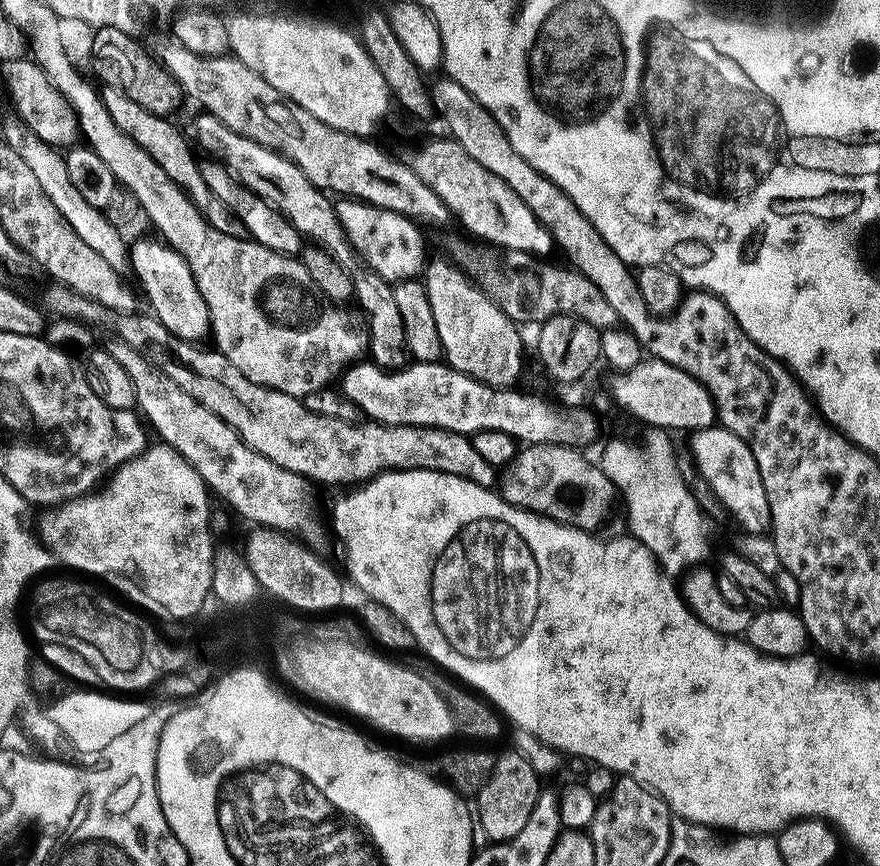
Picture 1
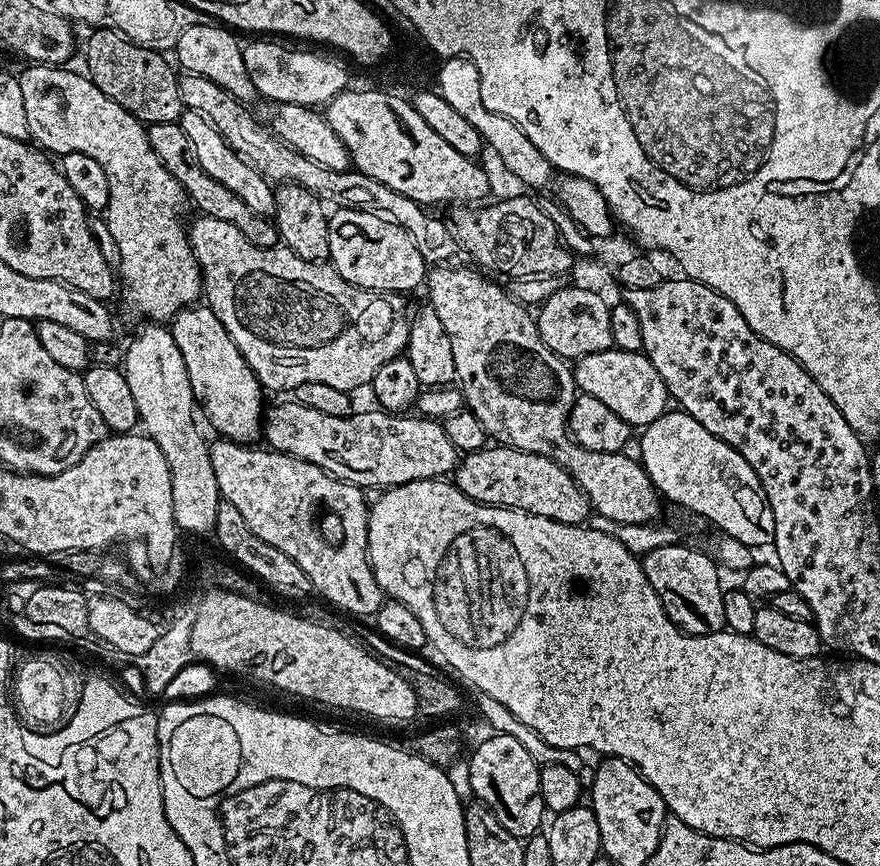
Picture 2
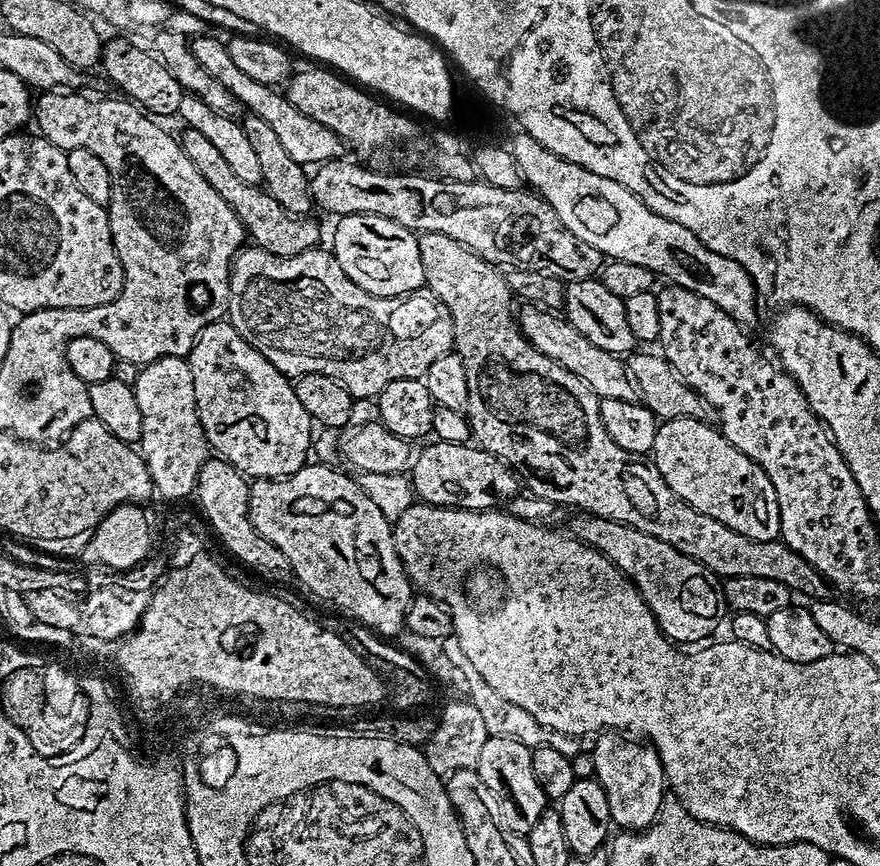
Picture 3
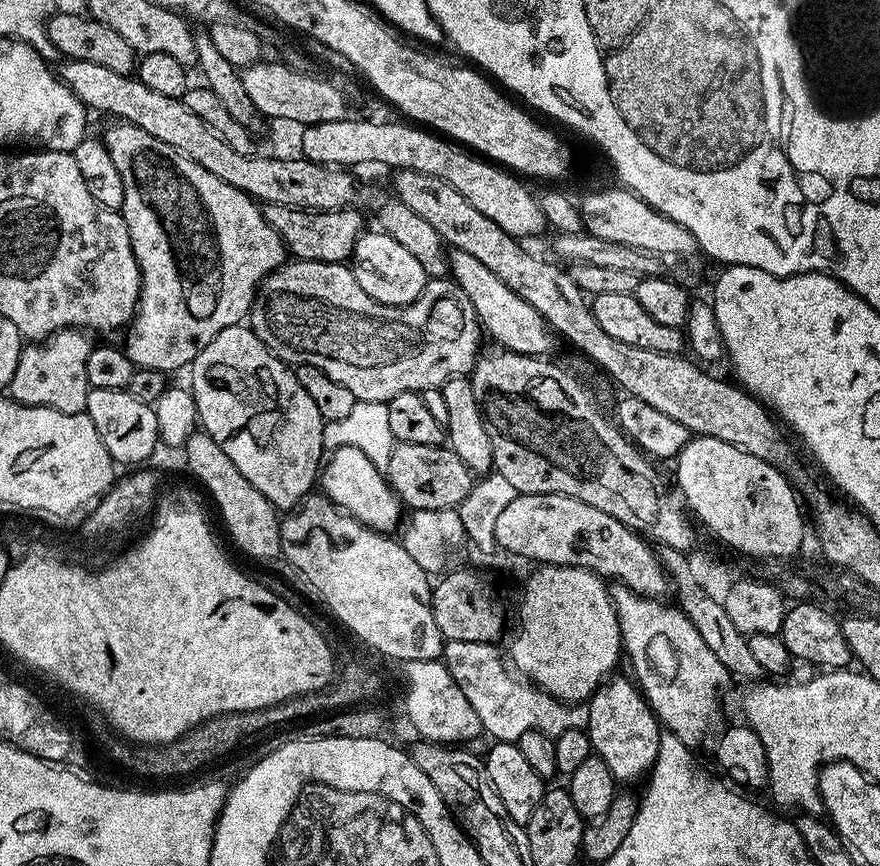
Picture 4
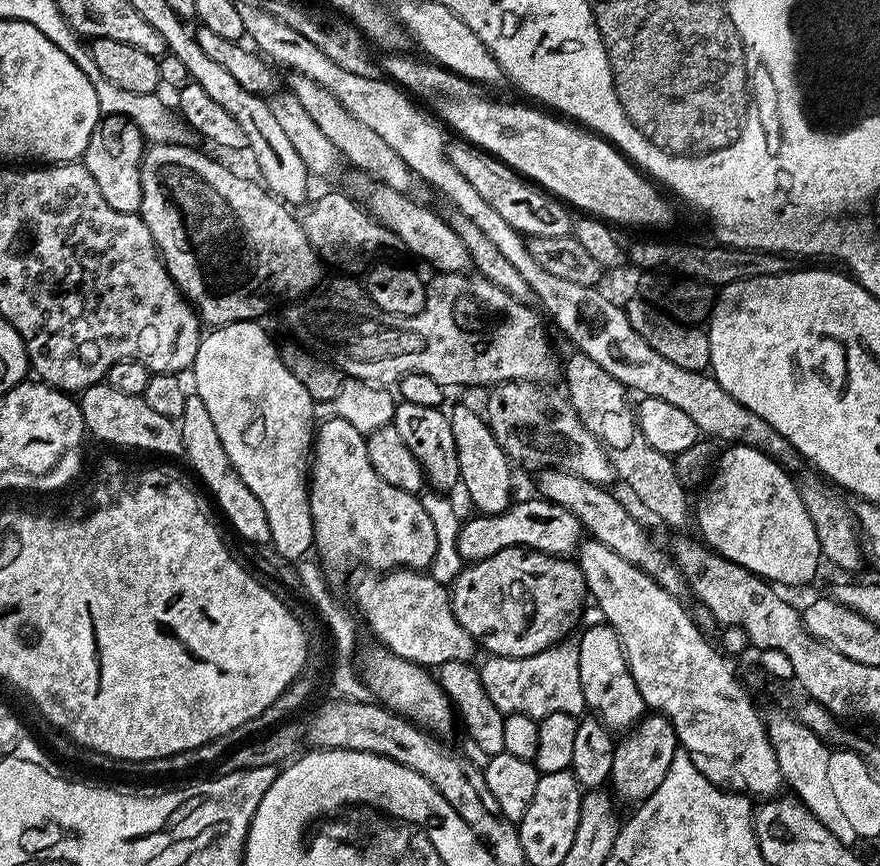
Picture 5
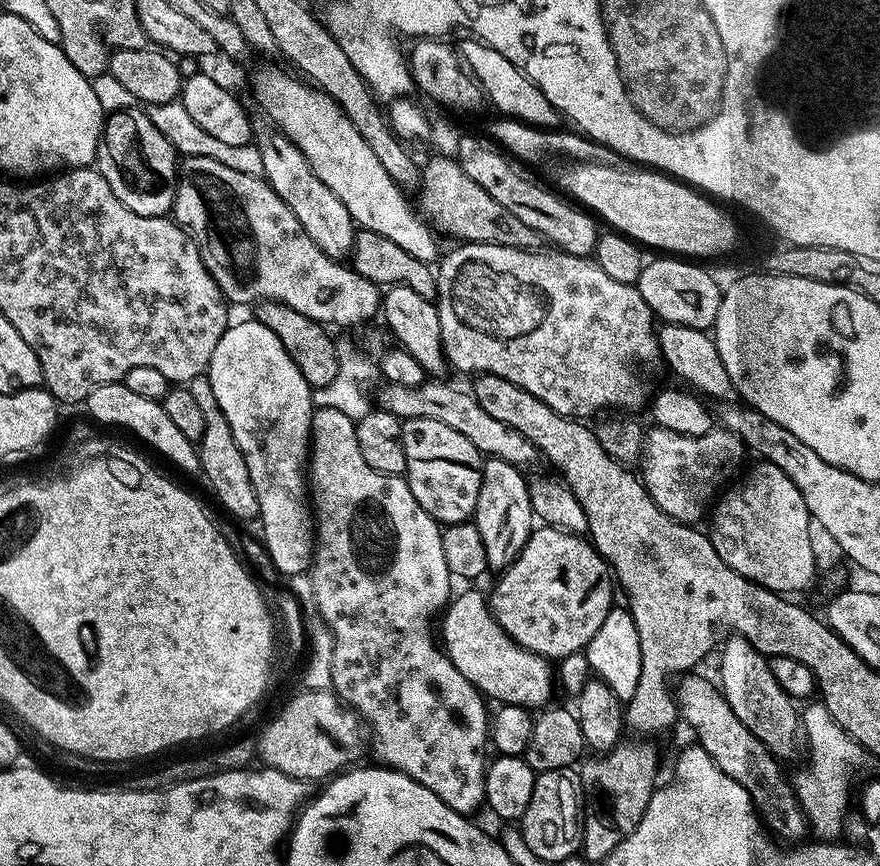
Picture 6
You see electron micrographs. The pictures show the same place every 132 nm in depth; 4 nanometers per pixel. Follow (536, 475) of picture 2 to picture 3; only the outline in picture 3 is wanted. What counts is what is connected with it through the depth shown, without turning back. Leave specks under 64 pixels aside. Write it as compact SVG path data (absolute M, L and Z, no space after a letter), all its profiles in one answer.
M441 440L431 443L425 443L425 448L415 453L410 465L412 491L423 503L487 512L507 505L521 491L522 485L512 467L484 448Z

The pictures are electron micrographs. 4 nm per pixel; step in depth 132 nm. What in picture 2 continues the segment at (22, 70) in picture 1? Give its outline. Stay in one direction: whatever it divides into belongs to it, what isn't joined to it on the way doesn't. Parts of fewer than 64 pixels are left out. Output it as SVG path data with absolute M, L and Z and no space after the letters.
M33 63L24 73L19 73L30 137L41 149L56 152L57 157L71 152L87 154L98 162L98 166L102 166L102 170L106 170L106 182L110 182L106 221L118 246L118 272L122 284L128 287L128 296L136 303L137 310L148 316L144 318L152 322L171 321L179 312L195 305L204 290L200 263L188 241L186 224L180 221L186 205L184 188L150 146L148 129L136 114L114 102L113 98L108 98L87 75L79 76L70 69L68 66Z

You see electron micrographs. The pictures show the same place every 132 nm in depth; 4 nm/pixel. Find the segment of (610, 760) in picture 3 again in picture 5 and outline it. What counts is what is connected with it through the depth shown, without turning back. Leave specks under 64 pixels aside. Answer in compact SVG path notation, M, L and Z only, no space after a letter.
M603 622L592 624L578 637L578 669L585 694L587 711L595 719L602 721L608 731L623 734L633 728L646 715L646 705L642 694L638 694L638 686L634 686L634 678L630 674L630 666L626 662L626 654L622 650L622 642L610 625Z

